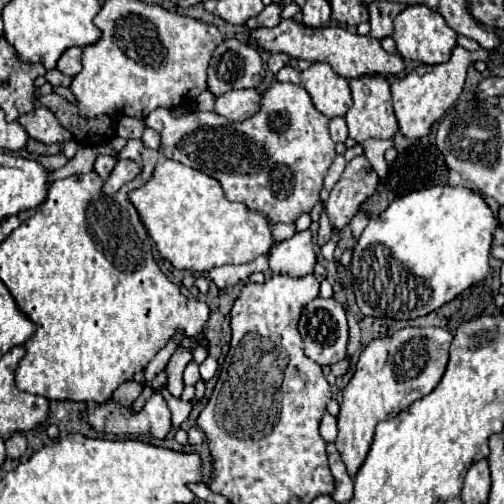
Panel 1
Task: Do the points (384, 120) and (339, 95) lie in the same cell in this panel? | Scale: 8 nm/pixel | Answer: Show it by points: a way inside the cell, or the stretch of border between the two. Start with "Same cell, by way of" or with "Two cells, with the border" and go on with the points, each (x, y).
Two cells, with the border (345, 118), (345, 115), (347, 114), (349, 107), (351, 107), (351, 105), (353, 104), (349, 80)

